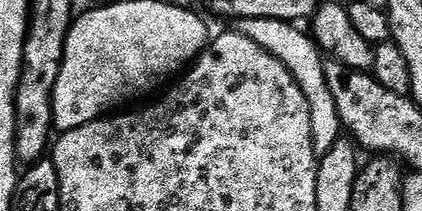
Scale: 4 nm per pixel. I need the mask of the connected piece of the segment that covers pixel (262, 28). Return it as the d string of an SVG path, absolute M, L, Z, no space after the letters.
M244 19L237 21L236 30L262 46L271 56L279 61L291 72L291 76L299 83L299 88L306 94L311 110L311 138L314 142L314 152L318 158L326 151L324 132L341 131L340 115L336 112L334 98L330 94L330 86L326 86L324 73L325 61L315 41L304 31L300 32L297 25L285 20L276 19Z

